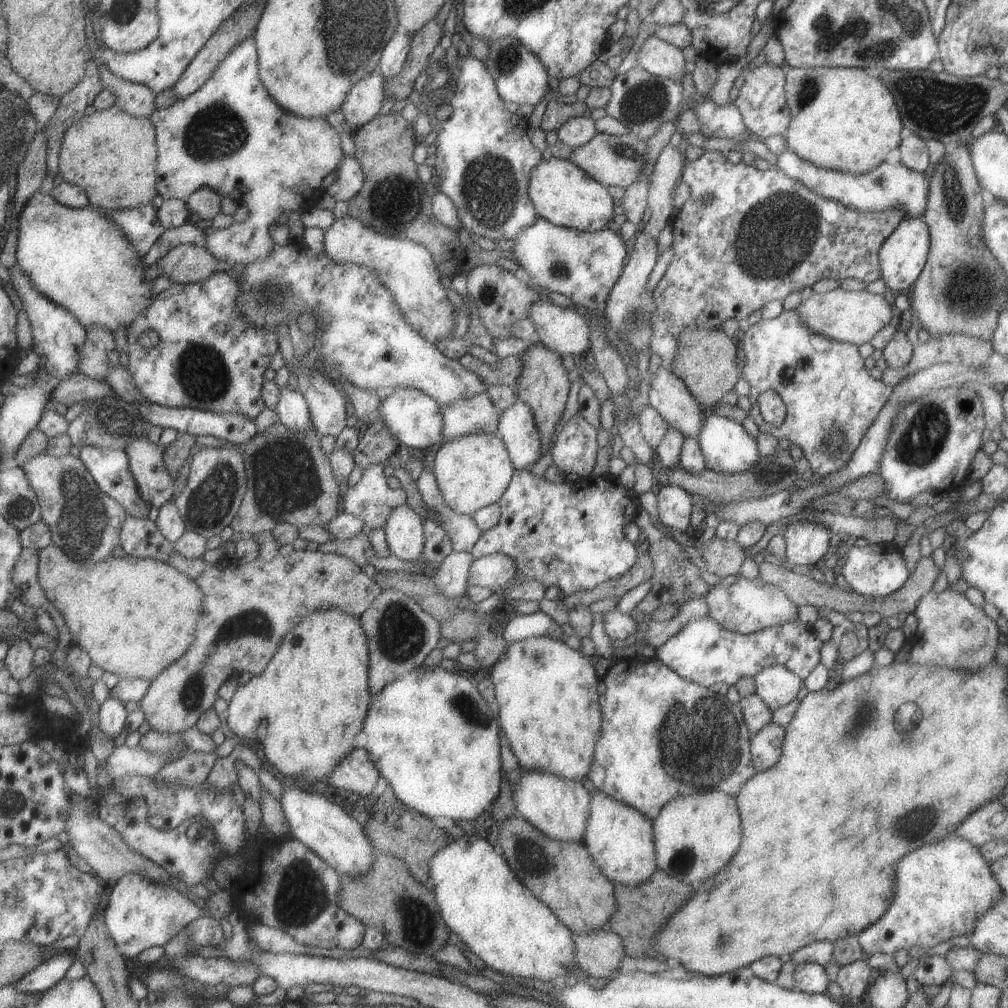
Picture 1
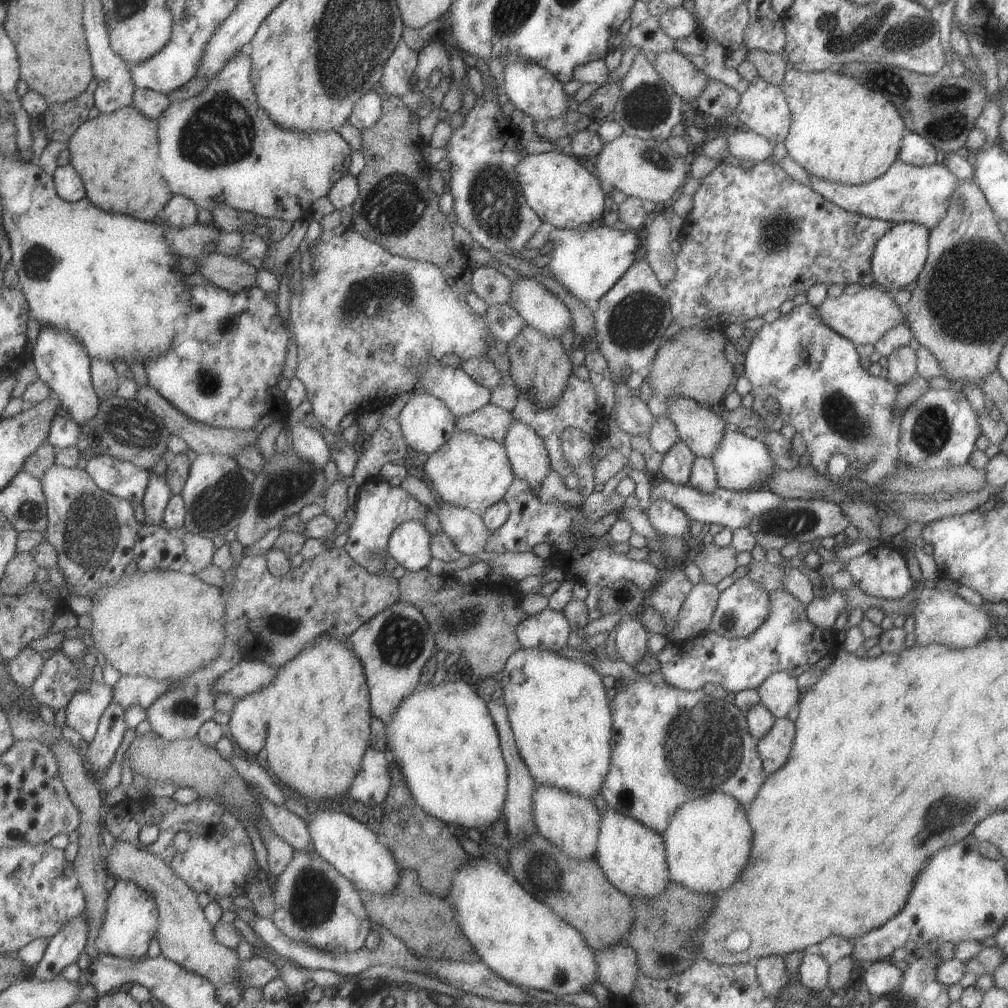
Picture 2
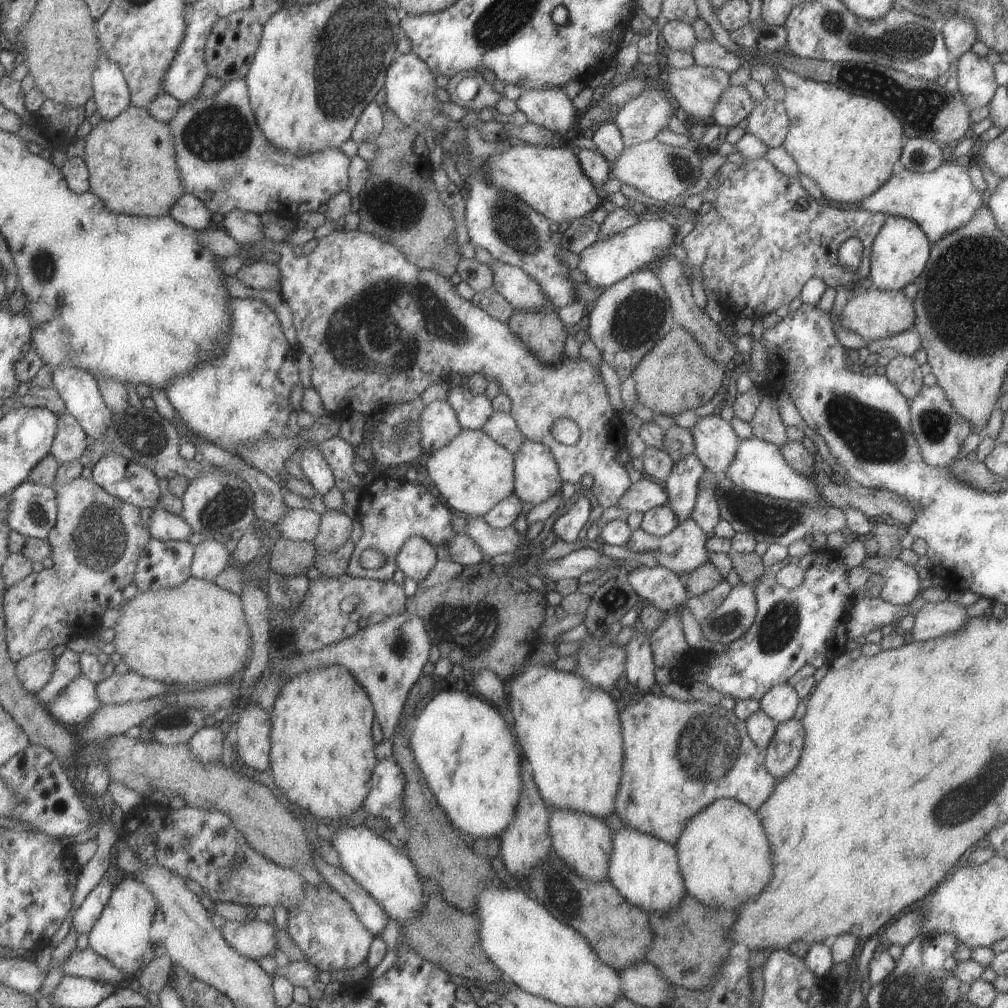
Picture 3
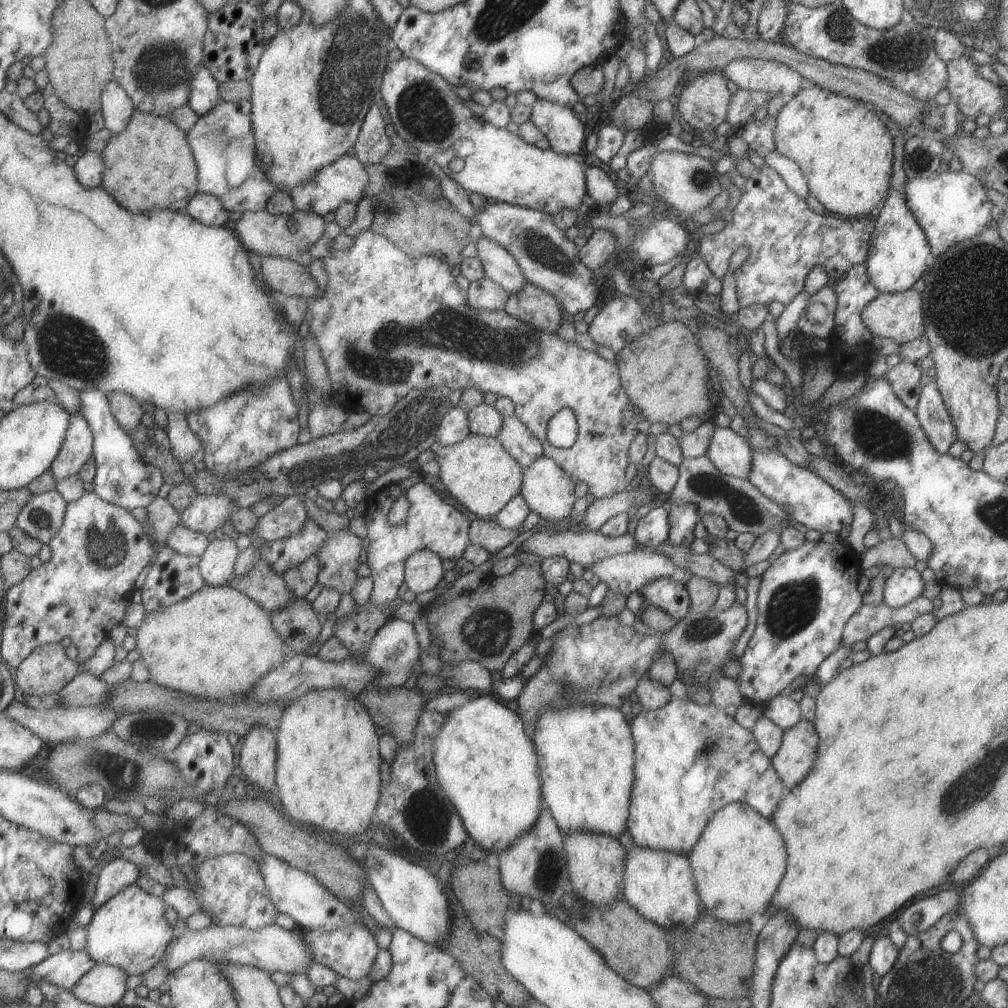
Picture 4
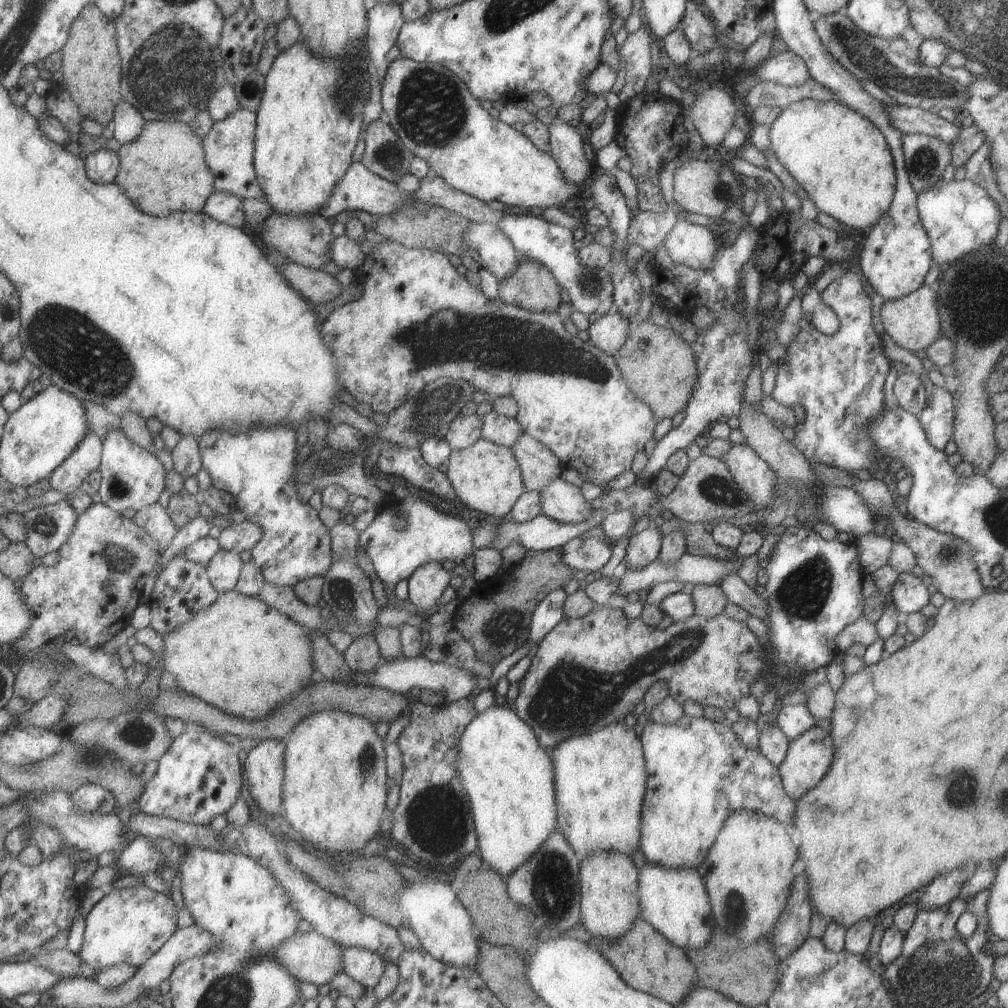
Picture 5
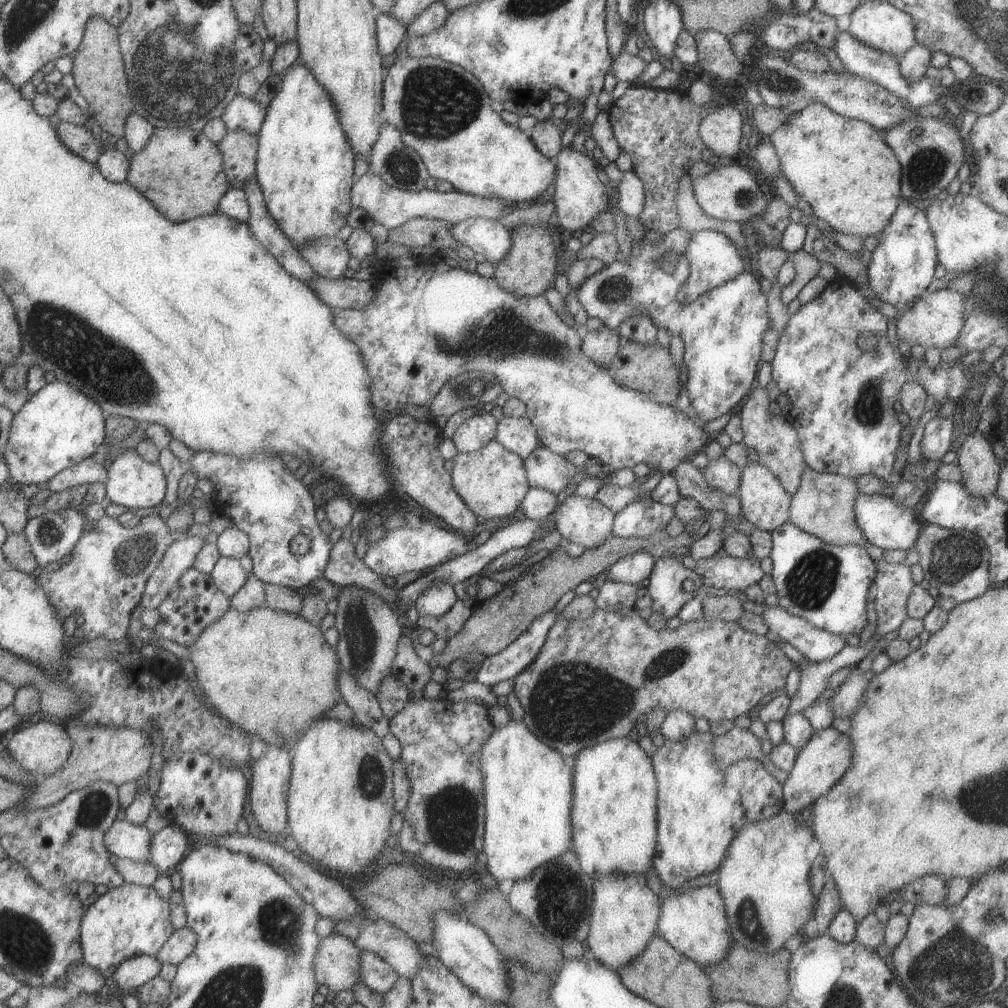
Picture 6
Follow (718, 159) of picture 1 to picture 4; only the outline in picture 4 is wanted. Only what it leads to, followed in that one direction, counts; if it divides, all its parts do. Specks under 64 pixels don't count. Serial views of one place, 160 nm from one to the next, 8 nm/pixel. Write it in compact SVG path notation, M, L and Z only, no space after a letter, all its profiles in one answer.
M771 167L753 168L750 176L745 179L744 190L741 191L740 199L733 208L731 222L724 224L717 233L702 235L698 239L697 250L700 259L705 262L709 270L721 279L727 272L729 256L739 246L747 248L748 257L734 271L739 307L755 303L768 305L773 300L781 302L785 307L804 288L806 274L812 266L821 265L829 277L829 284L835 284L845 276L850 266L865 262L870 243L869 237L874 227L874 222L870 218L845 219L827 212L821 215L815 214L804 200L799 199L787 188L783 179Z

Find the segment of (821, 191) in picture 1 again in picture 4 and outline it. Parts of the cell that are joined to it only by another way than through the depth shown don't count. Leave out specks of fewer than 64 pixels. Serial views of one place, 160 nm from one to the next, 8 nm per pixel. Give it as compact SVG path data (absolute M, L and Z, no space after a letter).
M946 167L930 179L906 178L904 195L907 208L924 232L930 246L930 260L945 252L949 246L977 236L985 227L993 225L994 221L989 215L992 203L985 191L974 176L963 170L951 172Z

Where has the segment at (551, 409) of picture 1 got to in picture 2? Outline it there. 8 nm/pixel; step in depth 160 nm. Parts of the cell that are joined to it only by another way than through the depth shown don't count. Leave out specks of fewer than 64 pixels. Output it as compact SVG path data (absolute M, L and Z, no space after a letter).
M525 324L505 344L505 352L510 362L510 378L519 392L540 407L551 407L559 400L567 377L574 373L568 353L563 349L559 337L545 336L533 326Z

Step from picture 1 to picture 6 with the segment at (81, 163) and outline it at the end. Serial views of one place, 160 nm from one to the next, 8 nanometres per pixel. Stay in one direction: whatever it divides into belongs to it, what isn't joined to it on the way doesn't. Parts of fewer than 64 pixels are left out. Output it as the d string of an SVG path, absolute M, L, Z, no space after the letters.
M171 127L165 130L154 128L146 145L139 152L133 153L128 161L129 170L126 181L143 196L147 196L155 204L155 208L171 222L182 223L201 215L217 212L219 199L230 187L219 149L216 144L207 140L201 131Z

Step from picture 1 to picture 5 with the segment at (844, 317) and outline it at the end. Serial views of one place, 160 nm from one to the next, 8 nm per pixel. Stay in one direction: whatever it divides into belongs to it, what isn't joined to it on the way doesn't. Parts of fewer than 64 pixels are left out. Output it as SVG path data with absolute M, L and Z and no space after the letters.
M921 285L908 295L898 299L886 300L880 307L880 322L884 328L885 337L910 353L926 348L942 336L940 318L937 310L935 290L927 285Z

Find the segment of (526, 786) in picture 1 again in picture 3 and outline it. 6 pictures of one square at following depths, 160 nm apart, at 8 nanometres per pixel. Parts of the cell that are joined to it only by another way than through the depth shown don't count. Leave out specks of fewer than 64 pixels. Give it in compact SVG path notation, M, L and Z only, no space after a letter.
M565 809L548 810L548 833L552 850L577 876L598 883L608 879L608 862L612 851L612 830L605 820Z

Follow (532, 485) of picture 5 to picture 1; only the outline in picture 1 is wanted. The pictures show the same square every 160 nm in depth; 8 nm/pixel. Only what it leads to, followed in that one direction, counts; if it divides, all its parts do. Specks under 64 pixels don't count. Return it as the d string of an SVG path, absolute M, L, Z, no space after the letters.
M486 392L472 396L470 399L459 399L451 405L440 405L442 412L442 435L445 440L459 435L478 435L483 433L497 433L500 413L493 406Z

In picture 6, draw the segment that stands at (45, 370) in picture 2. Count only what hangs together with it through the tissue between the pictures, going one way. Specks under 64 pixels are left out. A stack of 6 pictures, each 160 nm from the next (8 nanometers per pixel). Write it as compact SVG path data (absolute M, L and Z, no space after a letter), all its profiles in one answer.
M129 450L111 460L111 465L106 469L105 494L111 503L127 508L153 508L166 499L166 480L158 463L145 462L135 450Z

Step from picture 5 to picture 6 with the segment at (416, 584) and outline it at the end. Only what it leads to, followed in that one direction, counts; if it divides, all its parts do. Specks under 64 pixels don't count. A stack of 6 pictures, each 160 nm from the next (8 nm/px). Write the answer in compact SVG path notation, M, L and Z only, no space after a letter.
M445 583L431 585L424 590L414 602L414 607L419 616L439 618L443 616L455 602L457 602L454 588Z

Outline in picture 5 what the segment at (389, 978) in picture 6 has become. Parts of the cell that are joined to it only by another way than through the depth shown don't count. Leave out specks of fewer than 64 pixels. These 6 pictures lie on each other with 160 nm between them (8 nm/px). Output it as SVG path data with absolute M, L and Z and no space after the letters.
M359 947L342 948L342 972L366 990L373 990L385 970L384 960L376 953Z

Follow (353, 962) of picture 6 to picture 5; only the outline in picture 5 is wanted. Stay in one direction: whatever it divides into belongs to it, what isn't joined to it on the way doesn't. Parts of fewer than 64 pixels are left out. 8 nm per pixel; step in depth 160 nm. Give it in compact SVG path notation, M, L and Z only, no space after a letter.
M318 932L295 933L284 940L274 952L276 961L298 981L311 982L316 987L328 984L332 976L342 972L342 948Z

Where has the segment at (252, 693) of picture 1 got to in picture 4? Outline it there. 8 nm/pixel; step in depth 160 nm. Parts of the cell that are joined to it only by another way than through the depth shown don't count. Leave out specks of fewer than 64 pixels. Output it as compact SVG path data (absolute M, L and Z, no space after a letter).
M315 689L303 694L303 696L296 697L288 702L285 710L282 712L278 722L278 736L275 738L272 732L265 727L253 727L248 730L244 736L241 751L239 752L239 766L243 776L249 780L253 786L257 786L263 792L271 792L278 796L281 806L285 812L293 818L296 822L301 824L309 824L312 829L323 830L323 832L332 832L335 834L343 834L343 836L351 836L351 834L359 834L367 829L371 822L371 816L377 803L379 802L381 781L379 780L379 764L382 758L378 751L378 736L375 733L376 721L371 718L366 710L366 705L358 701L359 696L355 693L347 693L343 689Z

